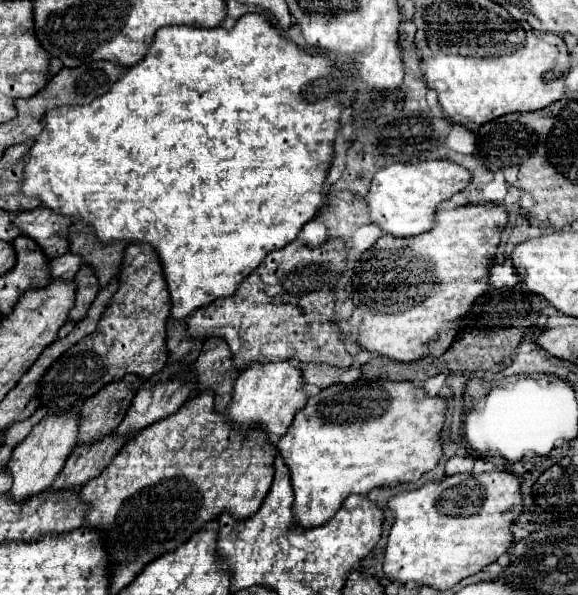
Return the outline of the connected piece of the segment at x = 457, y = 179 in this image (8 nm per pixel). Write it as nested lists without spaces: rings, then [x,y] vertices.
[[[428,160],[418,164],[392,164],[376,172],[366,194],[368,216],[372,224],[396,238],[410,238],[432,228],[436,206],[470,182],[470,172],[448,160]]]

